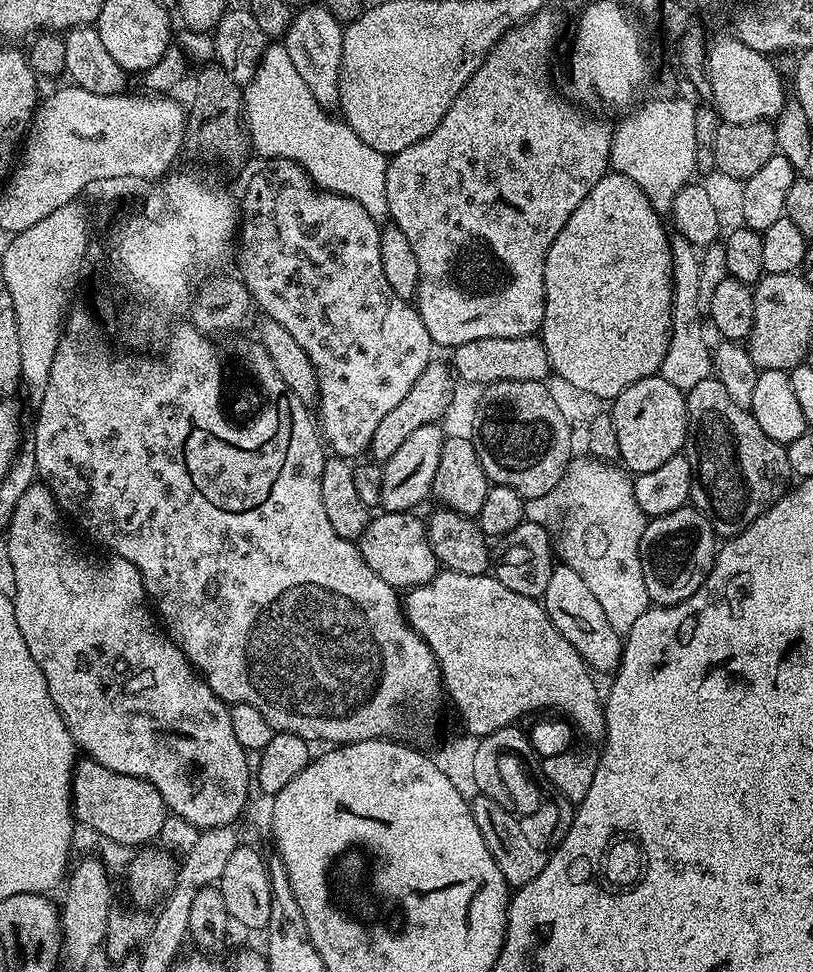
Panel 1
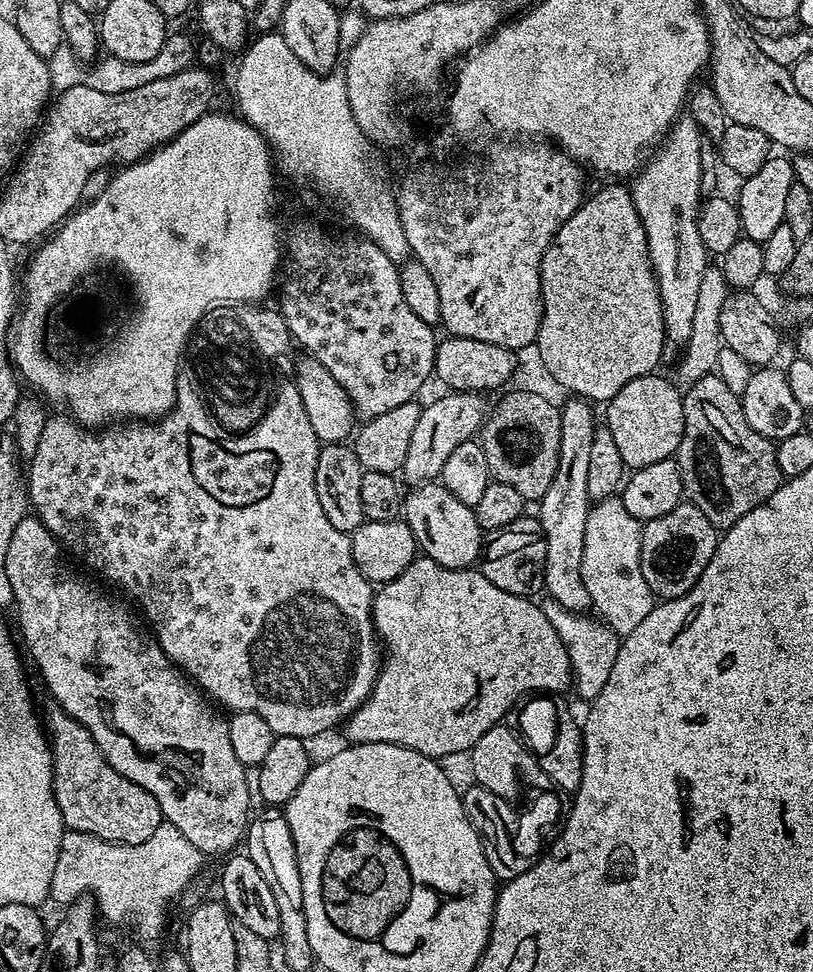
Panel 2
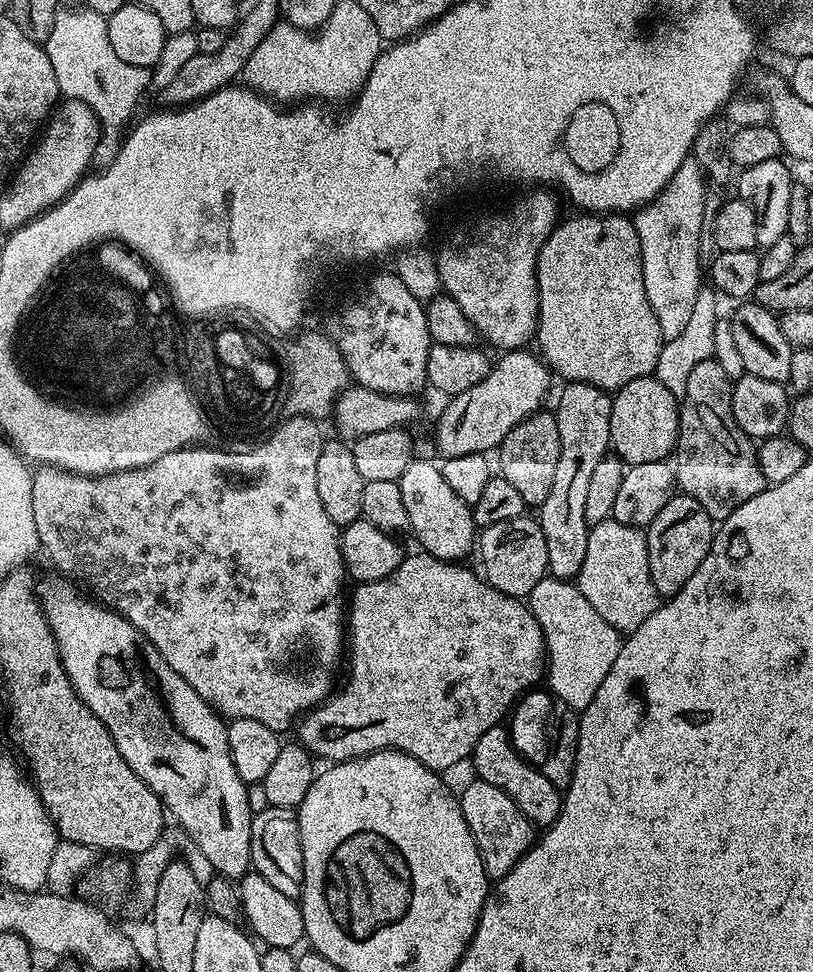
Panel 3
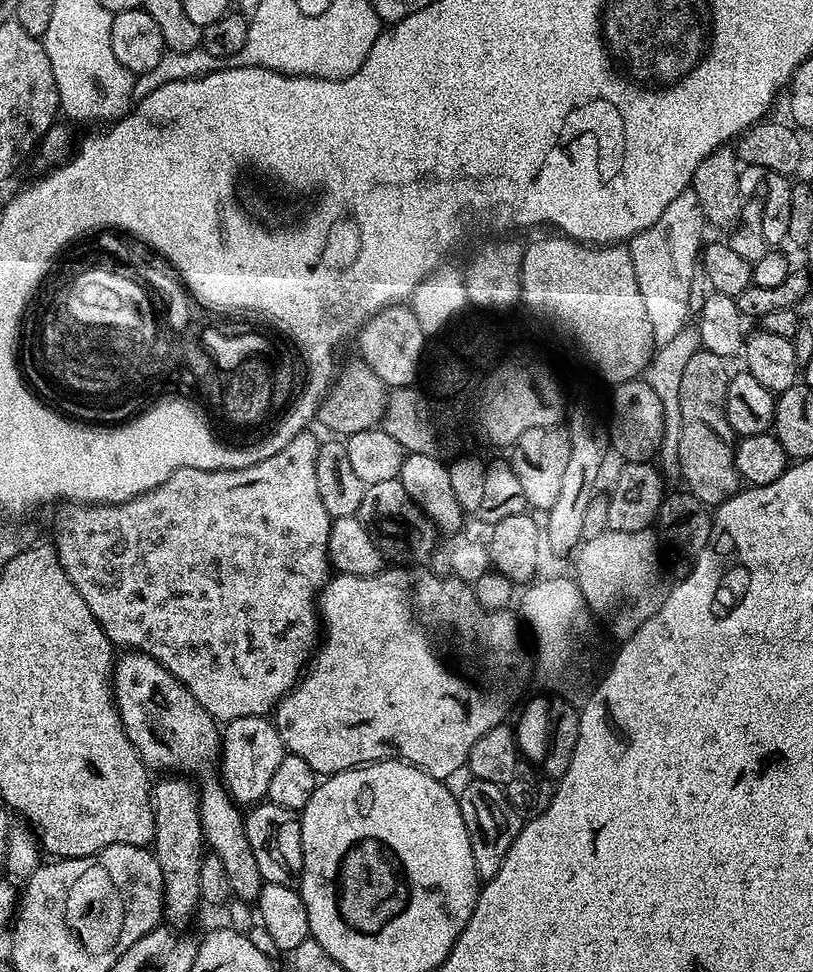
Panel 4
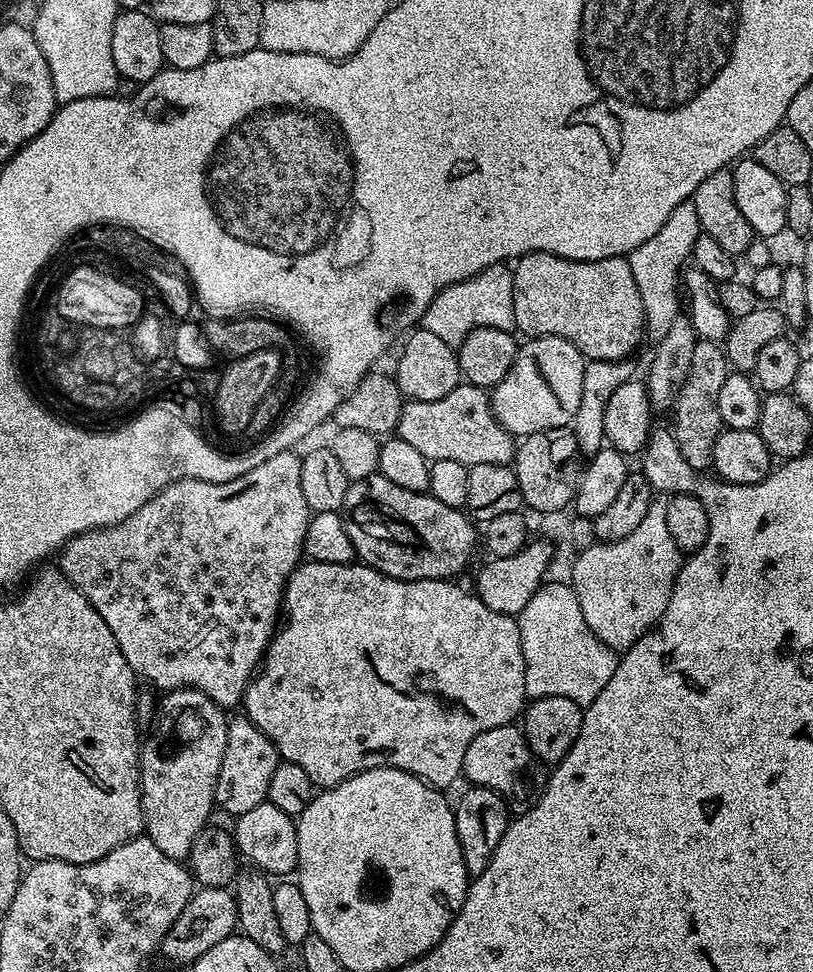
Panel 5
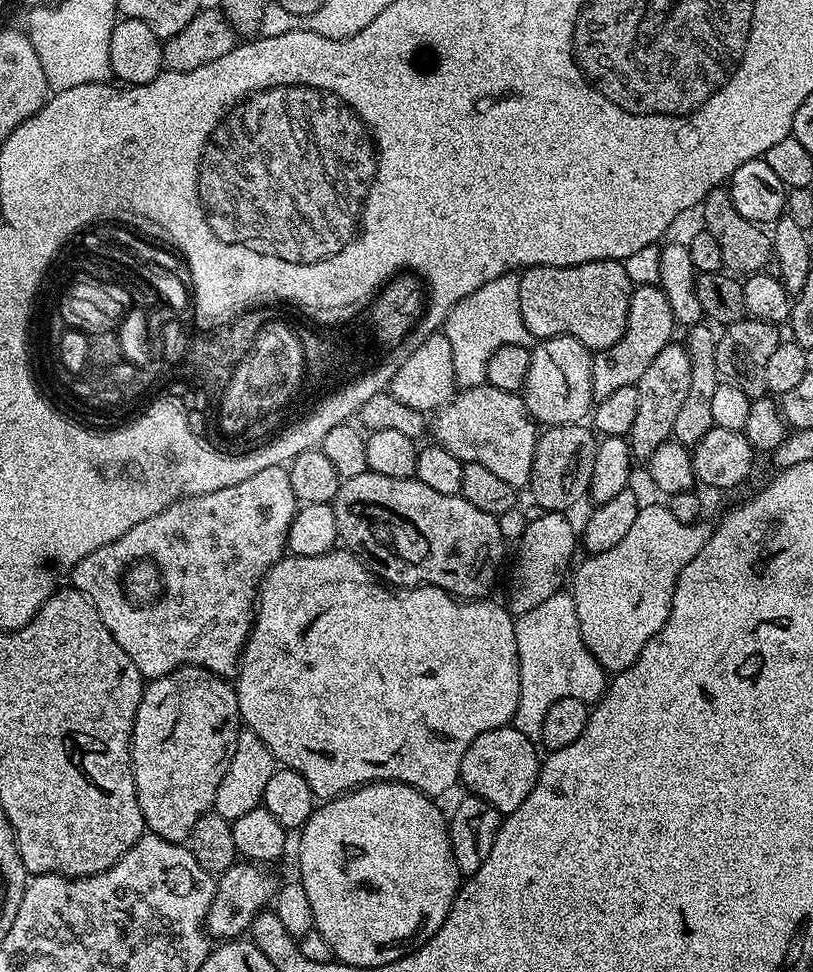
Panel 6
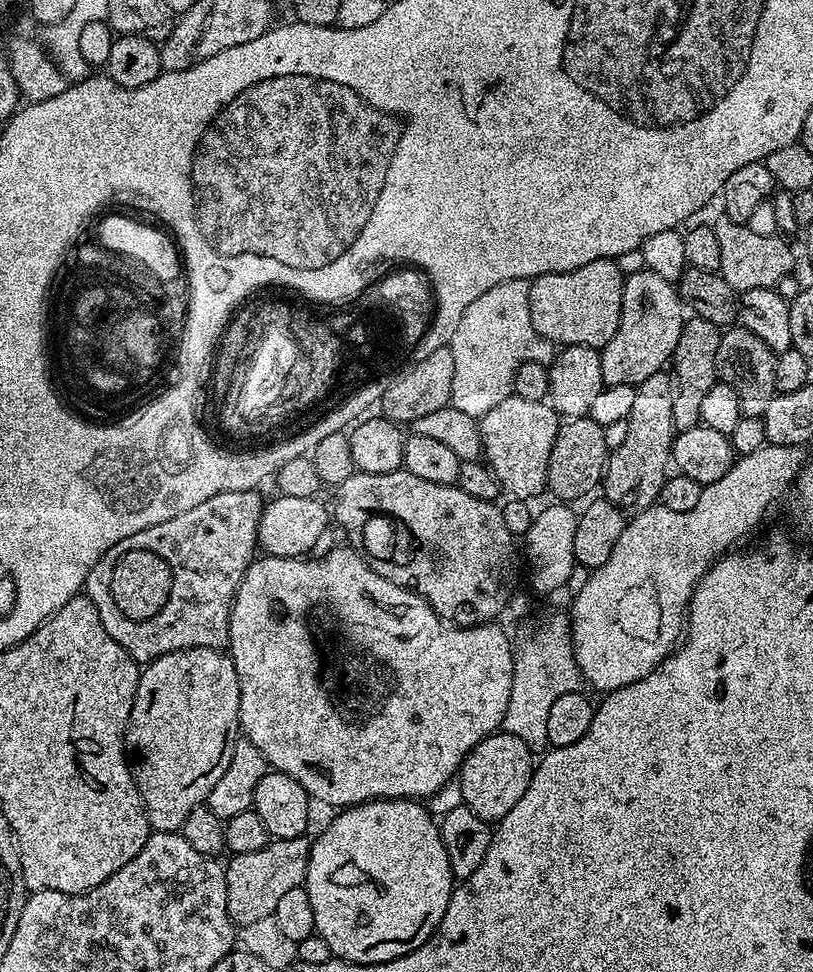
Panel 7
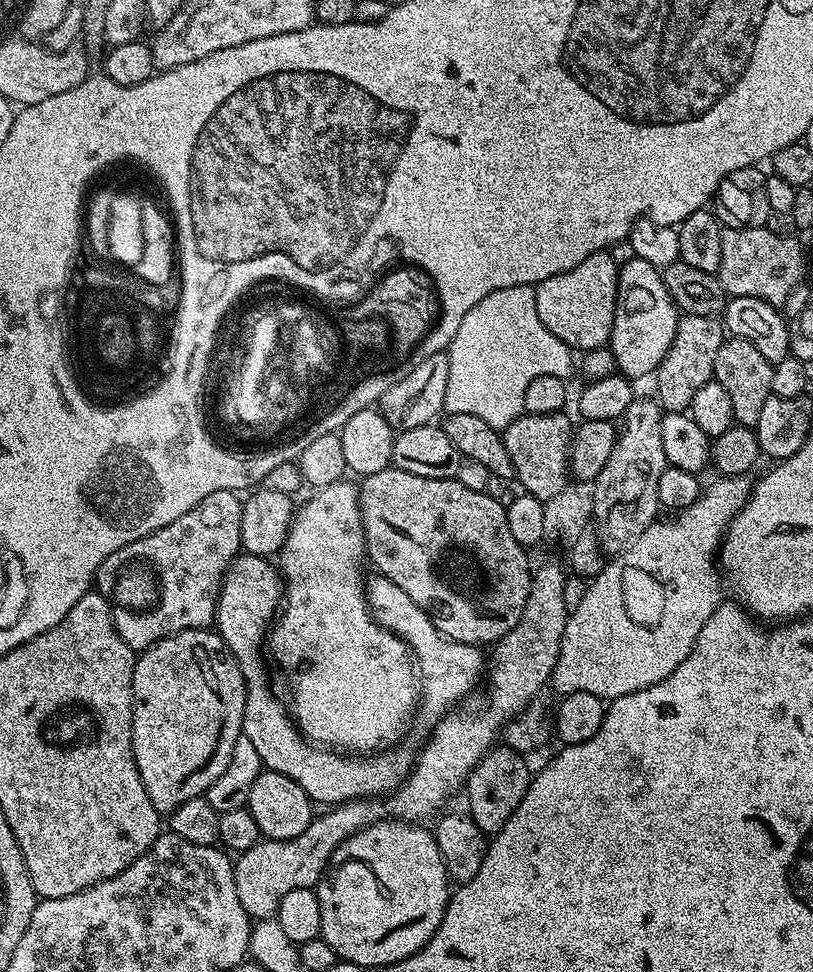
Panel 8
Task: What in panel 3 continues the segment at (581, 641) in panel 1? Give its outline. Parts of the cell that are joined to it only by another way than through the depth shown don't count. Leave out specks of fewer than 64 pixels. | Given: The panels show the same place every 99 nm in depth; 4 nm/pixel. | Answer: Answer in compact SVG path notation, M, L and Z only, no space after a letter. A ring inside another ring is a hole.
M565 383L560 392L560 405L554 408L560 435L558 466L554 470L554 482L546 502L538 505L540 529L546 538L548 571L560 580L575 581L582 570L582 558L586 558L588 529L586 522L586 490L590 490L590 477L602 458L610 452L610 410L612 396L593 384Z

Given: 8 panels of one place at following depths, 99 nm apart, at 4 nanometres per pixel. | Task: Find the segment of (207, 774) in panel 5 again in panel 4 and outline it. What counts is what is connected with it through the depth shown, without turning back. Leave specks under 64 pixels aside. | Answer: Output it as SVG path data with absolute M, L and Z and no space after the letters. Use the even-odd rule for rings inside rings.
M172 778L176 780L156 780L152 789L152 813L154 814L154 851L158 866L162 866L164 879L164 916L167 923L172 926L184 924L196 912L196 907L201 907L200 891L198 890L198 874L202 870L202 862L206 855L204 831L200 821L200 801L198 788L191 784L188 778Z

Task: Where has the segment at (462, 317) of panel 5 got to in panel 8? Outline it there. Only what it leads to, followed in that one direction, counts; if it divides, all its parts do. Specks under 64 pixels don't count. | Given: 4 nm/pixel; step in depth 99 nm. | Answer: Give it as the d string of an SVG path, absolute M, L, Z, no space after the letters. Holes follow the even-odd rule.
M531 284L510 286L506 290L486 294L486 298L482 298L482 302L478 302L466 318L462 318L462 326L458 326L458 334L454 334L446 353L449 377L443 411L448 414L474 414L497 430L508 428L519 416L525 415L526 386L530 386L534 378L542 378L542 374L571 377L574 356L573 349L562 342L562 338L554 338L554 334L542 326L542 318L538 318L536 290Z

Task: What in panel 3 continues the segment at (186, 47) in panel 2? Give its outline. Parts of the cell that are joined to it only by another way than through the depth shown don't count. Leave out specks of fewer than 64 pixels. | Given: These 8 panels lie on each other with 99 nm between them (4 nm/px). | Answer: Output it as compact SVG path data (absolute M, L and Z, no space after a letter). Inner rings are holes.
M86 6L57 11L54 27L44 41L44 49L54 69L61 95L88 105L98 119L99 134L90 166L101 168L114 162L121 150L130 116L140 96L151 85L151 69L123 61L110 44L107 17Z

